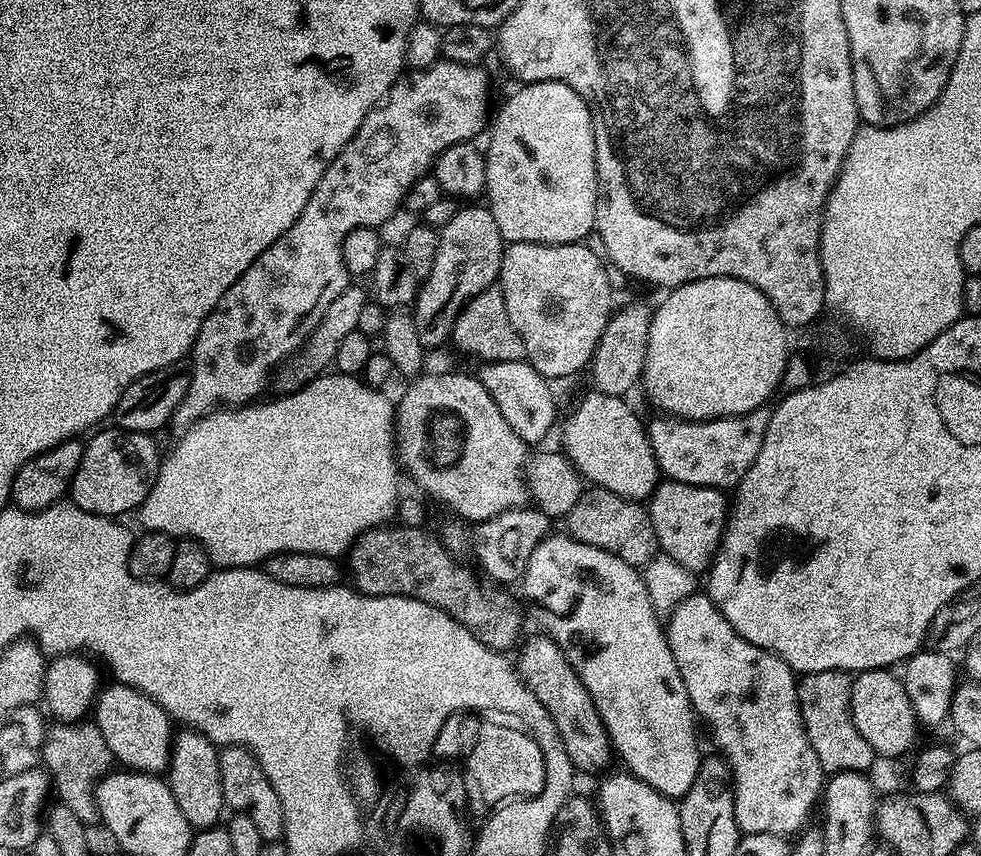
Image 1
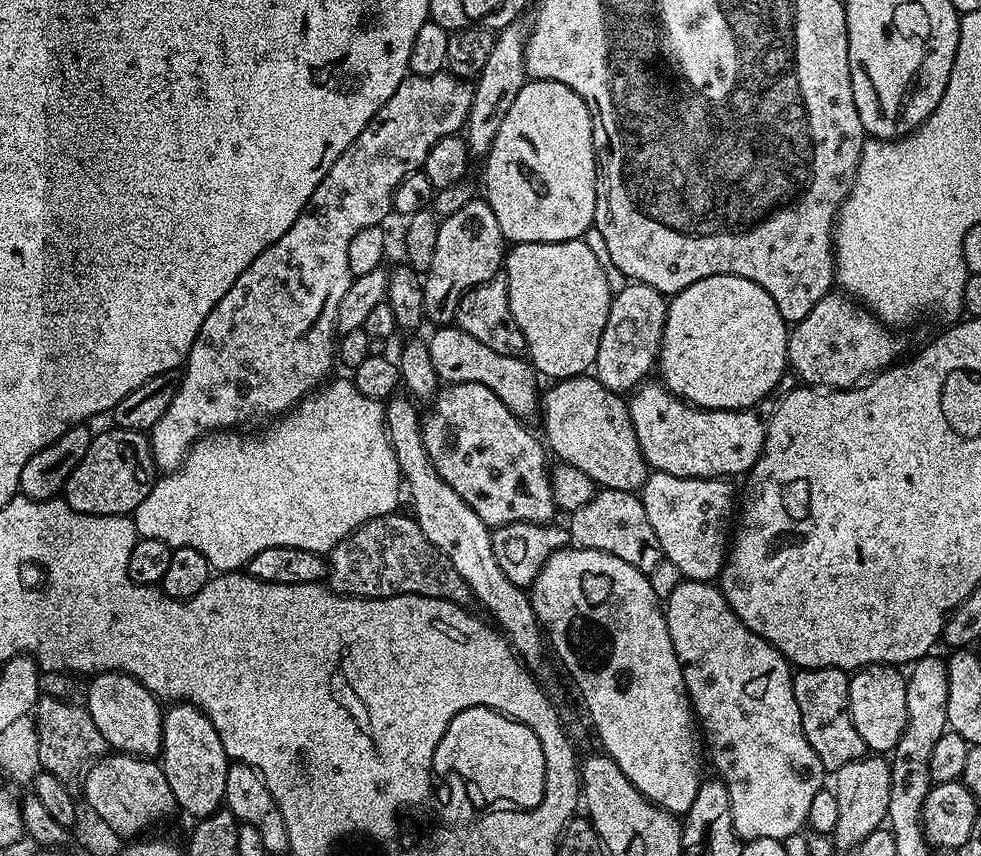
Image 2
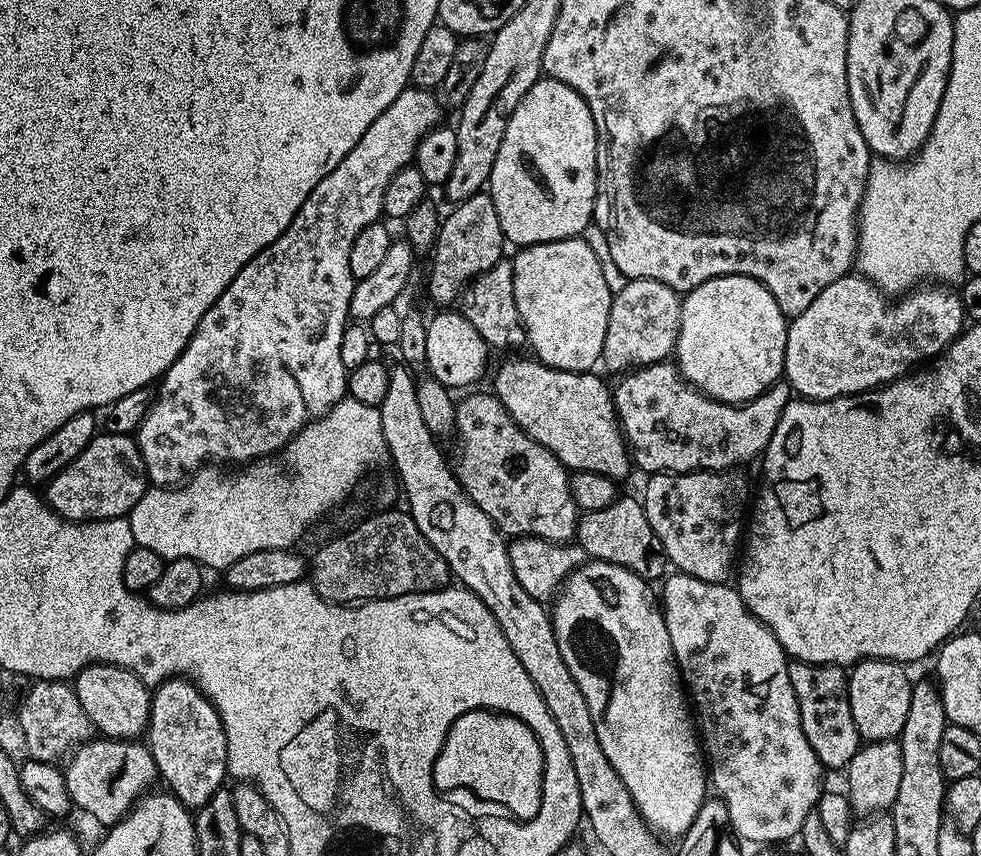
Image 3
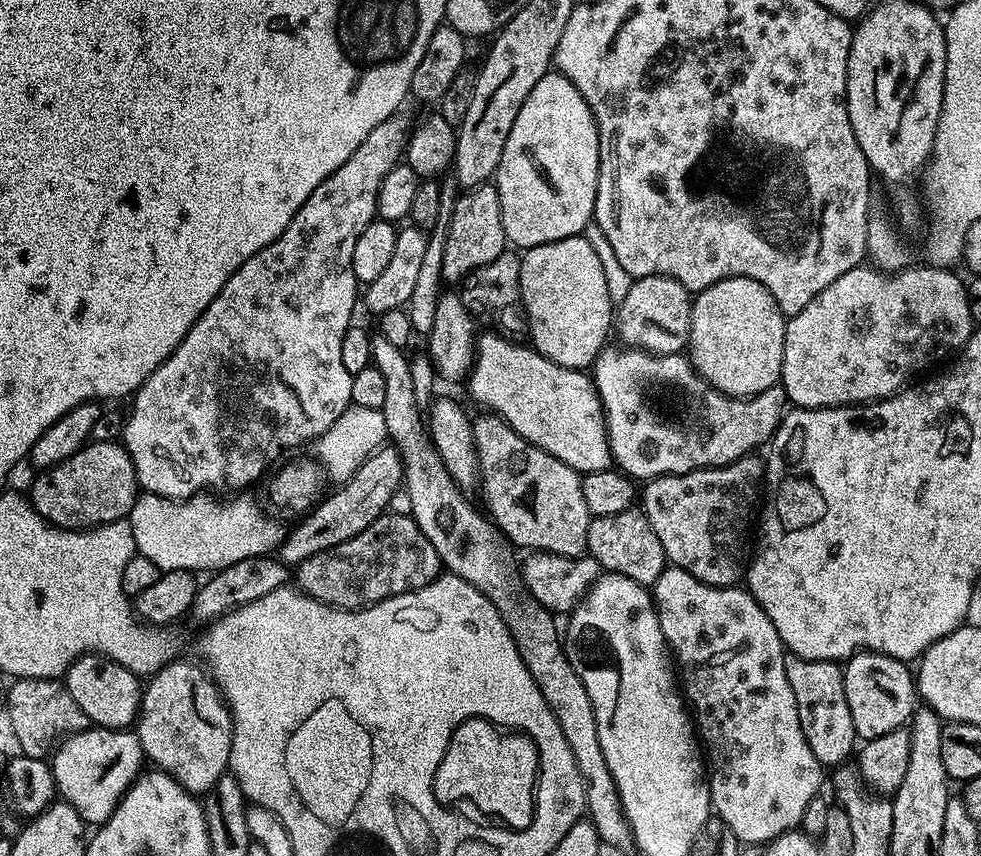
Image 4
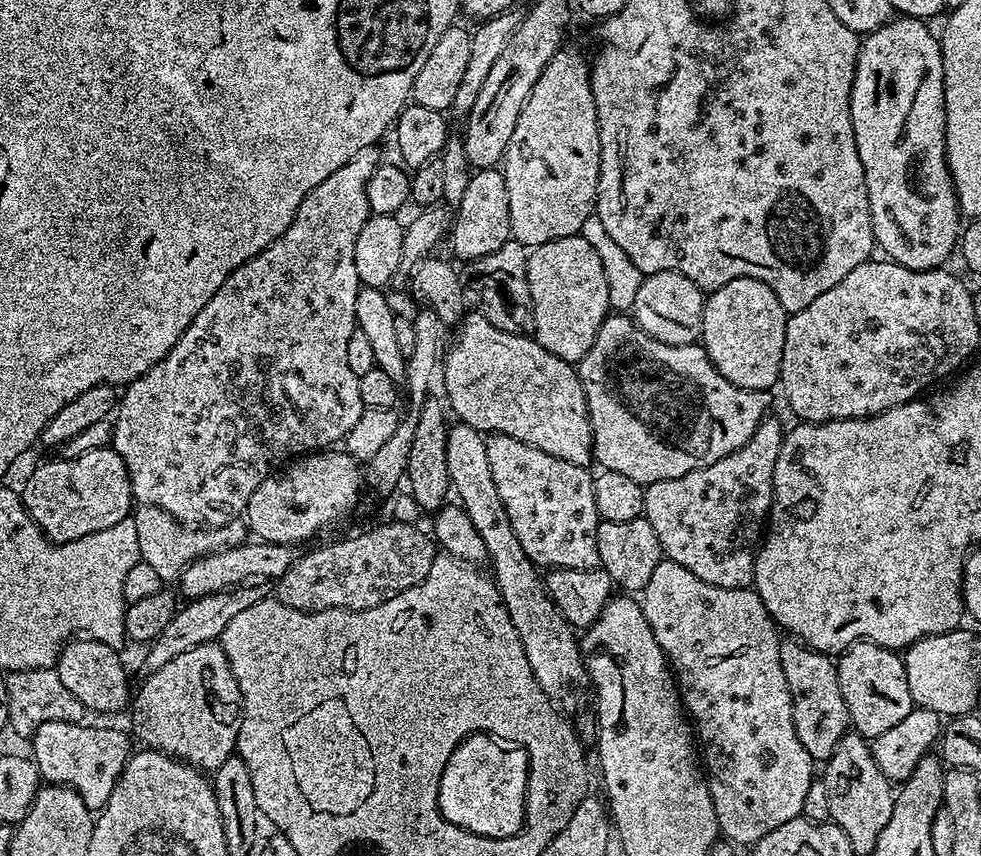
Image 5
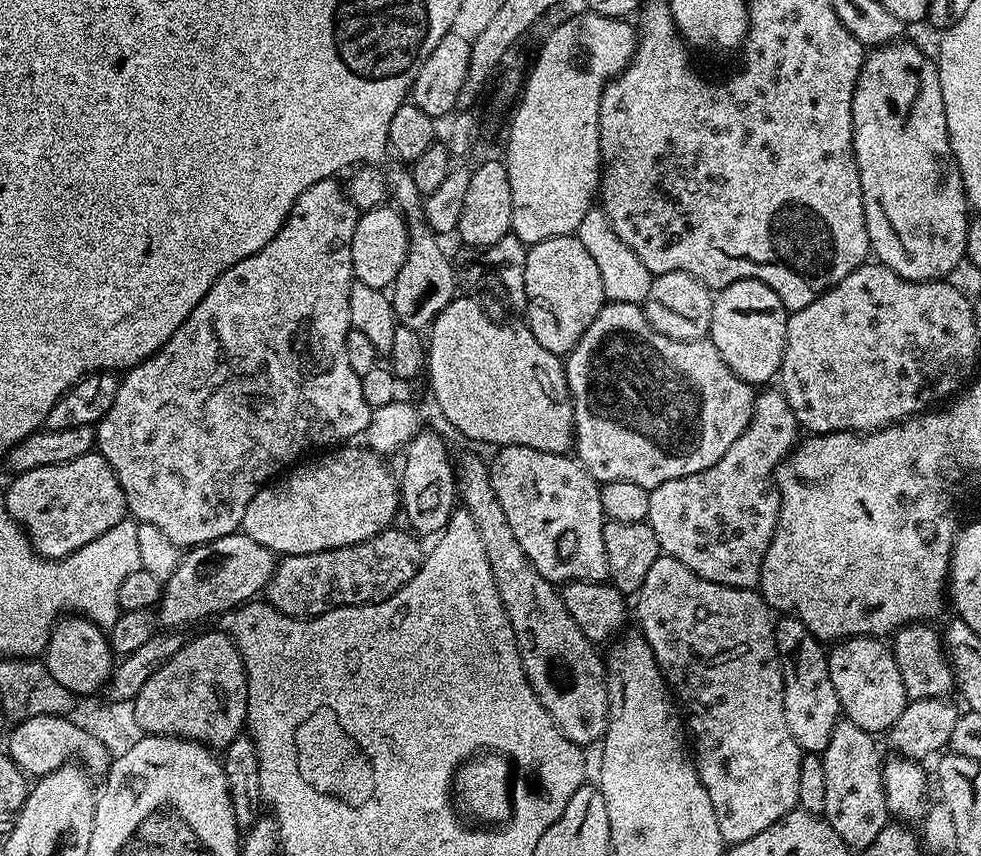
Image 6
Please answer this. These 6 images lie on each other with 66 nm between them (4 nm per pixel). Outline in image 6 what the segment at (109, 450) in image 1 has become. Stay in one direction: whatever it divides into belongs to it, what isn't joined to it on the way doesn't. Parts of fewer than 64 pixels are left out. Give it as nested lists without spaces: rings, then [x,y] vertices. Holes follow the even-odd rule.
[[[95,450],[74,458],[74,462],[62,462],[58,466],[38,466],[38,470],[26,470],[25,472],[13,475],[11,479],[12,485],[9,486],[8,493],[2,496],[2,502],[6,506],[8,513],[20,523],[20,527],[24,530],[24,535],[32,543],[32,551],[46,560],[61,560],[62,557],[69,556],[74,550],[86,546],[86,542],[94,542],[94,538],[98,538],[98,534],[106,534],[106,530],[110,530],[110,526],[118,526],[118,522],[125,519],[128,512],[128,503],[122,494],[122,486],[114,474],[110,462],[106,462],[106,458]]]

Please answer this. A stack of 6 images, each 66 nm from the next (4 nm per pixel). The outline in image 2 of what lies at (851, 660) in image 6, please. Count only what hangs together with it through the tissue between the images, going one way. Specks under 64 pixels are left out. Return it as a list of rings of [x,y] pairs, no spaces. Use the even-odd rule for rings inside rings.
[[[869,664],[853,671],[848,682],[848,705],[854,730],[862,734],[865,749],[872,754],[891,753],[908,724],[905,673],[890,664]]]

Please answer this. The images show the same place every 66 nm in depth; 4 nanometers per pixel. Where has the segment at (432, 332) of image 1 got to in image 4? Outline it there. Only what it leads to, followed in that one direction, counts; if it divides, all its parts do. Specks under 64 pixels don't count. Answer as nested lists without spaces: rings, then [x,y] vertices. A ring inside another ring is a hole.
[[[495,183],[479,184],[476,188],[467,189],[454,206],[453,221],[450,222],[445,254],[442,257],[441,274],[443,279],[448,282],[450,280],[463,281],[469,272],[494,262],[494,258],[498,258],[498,254],[502,254],[504,251],[506,251],[506,241],[504,239],[504,227],[502,226],[502,210],[498,202],[498,190]]]

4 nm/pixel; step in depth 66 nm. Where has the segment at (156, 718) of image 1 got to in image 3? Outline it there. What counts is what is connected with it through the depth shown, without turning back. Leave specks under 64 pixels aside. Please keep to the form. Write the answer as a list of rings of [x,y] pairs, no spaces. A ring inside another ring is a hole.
[[[91,664],[74,677],[74,687],[78,694],[78,702],[82,702],[82,710],[86,710],[86,714],[90,714],[93,729],[101,737],[113,740],[136,740],[145,735],[152,705],[150,688],[130,670],[119,668],[113,664]]]

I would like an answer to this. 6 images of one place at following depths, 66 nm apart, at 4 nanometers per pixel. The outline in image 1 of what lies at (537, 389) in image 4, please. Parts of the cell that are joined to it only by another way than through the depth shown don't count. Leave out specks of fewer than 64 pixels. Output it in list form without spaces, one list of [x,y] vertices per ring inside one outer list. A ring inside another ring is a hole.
[[[588,392],[564,420],[562,451],[589,485],[605,488],[627,500],[644,502],[662,479],[645,421],[623,396]]]

